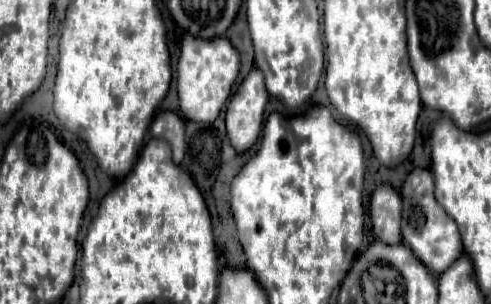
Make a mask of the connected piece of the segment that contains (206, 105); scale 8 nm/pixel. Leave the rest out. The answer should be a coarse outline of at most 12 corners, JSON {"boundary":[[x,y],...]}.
{"boundary":[[184,36],[184,118],[214,122],[240,70],[226,36]]}

